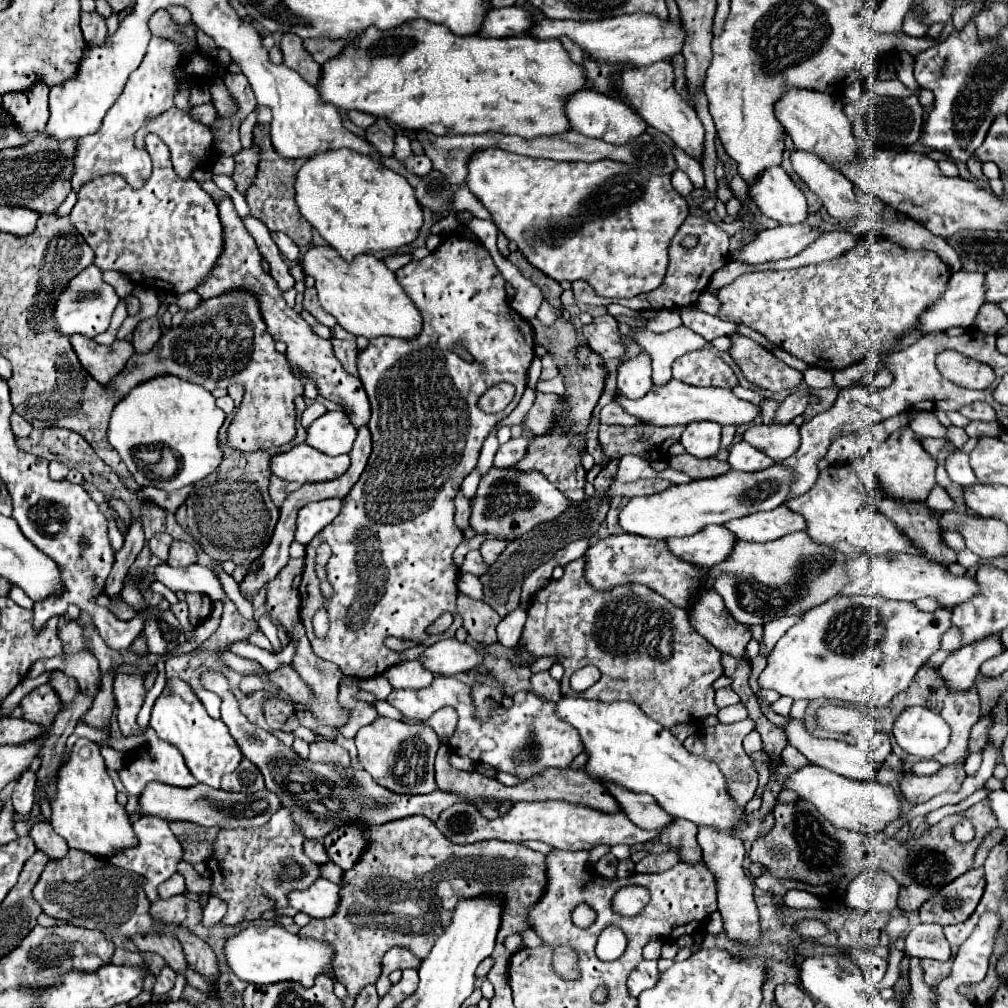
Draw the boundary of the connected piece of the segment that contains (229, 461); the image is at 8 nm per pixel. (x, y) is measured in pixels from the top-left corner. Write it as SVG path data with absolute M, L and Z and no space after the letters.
M232 384L227 388L228 395L233 399L234 410L228 414L220 428L218 443L224 453L222 463L216 467L214 473L208 477L200 479L192 493L188 495L186 503L178 507L176 511L176 521L182 525L186 533L190 533L200 547L214 559L218 561L234 561L236 565L250 567L254 559L262 555L266 549L266 543L270 543L270 535L278 523L280 509L272 503L268 495L268 479L270 479L270 455L276 455L280 451L288 451L292 447L304 443L306 431L301 424L301 416L306 409L306 403L302 396L295 398L296 404L296 435L295 438L282 445L282 447L272 447L264 451L254 451L254 453L232 453L227 444L227 429L232 419L239 410L244 395L244 387Z

